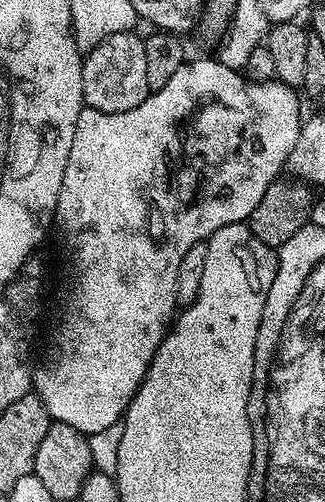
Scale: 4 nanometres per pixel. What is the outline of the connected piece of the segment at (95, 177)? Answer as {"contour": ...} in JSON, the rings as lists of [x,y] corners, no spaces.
{"contour":[[[217,58],[191,60],[178,67],[166,86],[157,92],[149,91],[142,106],[134,106],[134,110],[126,110],[122,114],[106,114],[86,106],[78,114],[74,146],[70,146],[66,174],[62,174],[62,190],[58,194],[54,217],[55,231],[60,231],[60,236],[64,239],[64,252],[68,255],[68,281],[65,282],[64,293],[60,296],[60,313],[56,316],[56,329],[52,332],[52,344],[56,348],[50,349],[45,354],[44,361],[35,365],[34,392],[55,423],[74,426],[74,430],[85,434],[106,430],[106,426],[121,423],[128,403],[144,380],[146,370],[174,319],[178,308],[178,266],[182,258],[186,258],[186,250],[190,250],[190,246],[206,242],[215,232],[222,230],[222,226],[238,225],[247,221],[254,206],[262,202],[262,194],[266,194],[266,190],[281,175],[282,169],[288,163],[288,156],[294,150],[294,142],[298,142],[302,115],[300,116],[300,100],[293,89],[276,80],[257,82],[247,79],[239,71],[228,69]]]}

